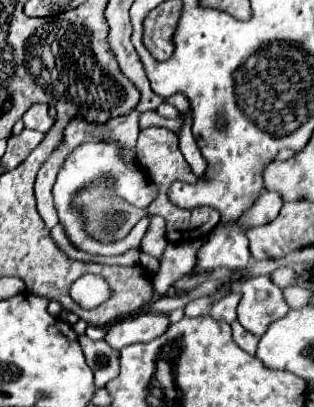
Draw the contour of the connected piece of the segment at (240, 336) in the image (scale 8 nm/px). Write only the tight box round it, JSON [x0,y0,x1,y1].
[230,320,258,354]

